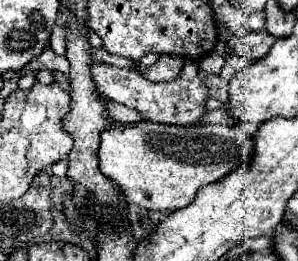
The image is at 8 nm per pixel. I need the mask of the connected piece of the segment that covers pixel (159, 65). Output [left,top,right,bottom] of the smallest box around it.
[144,54,184,82]

